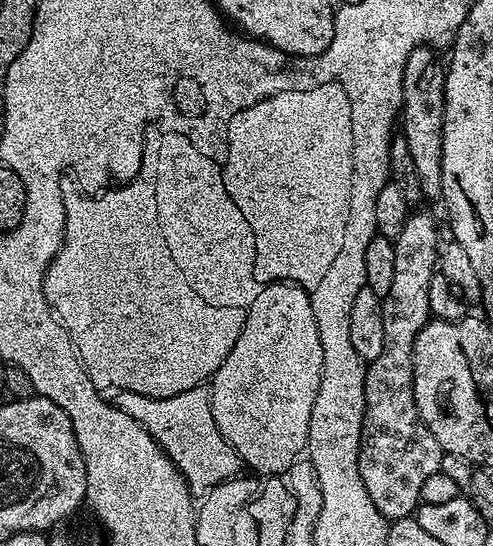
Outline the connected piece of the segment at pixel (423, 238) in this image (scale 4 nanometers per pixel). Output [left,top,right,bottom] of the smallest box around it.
[358,212,445,522]

